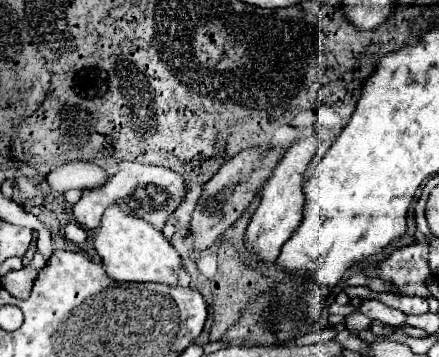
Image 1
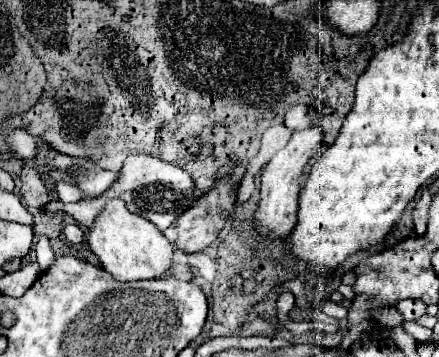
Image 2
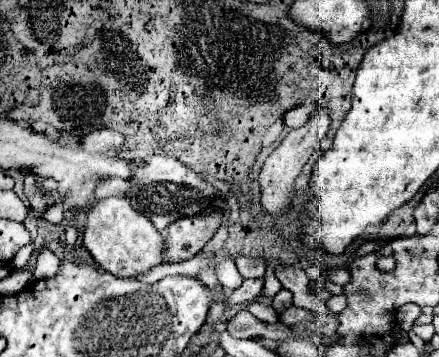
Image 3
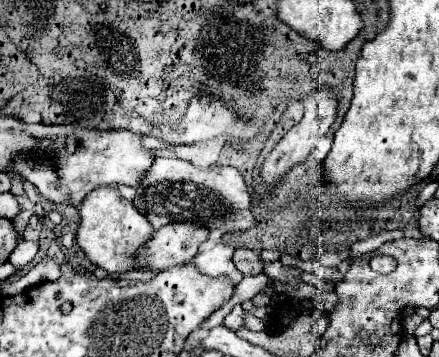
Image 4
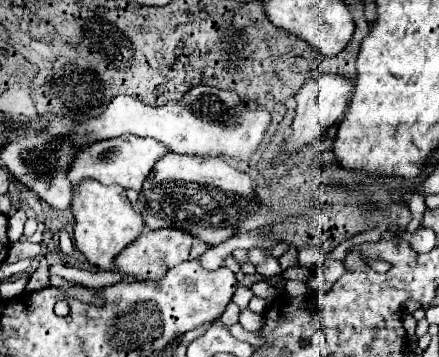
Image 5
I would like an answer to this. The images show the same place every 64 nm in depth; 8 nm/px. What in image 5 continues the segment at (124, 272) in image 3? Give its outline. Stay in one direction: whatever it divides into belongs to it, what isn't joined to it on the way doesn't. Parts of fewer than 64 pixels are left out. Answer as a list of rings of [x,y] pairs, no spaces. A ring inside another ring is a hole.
[[[84,180],[80,184],[72,200],[72,212],[76,216],[74,242],[78,250],[88,258],[92,266],[98,266],[104,270],[114,268],[116,256],[126,248],[126,244],[132,244],[146,226],[142,216],[128,202],[124,188],[104,186],[96,180]]]

